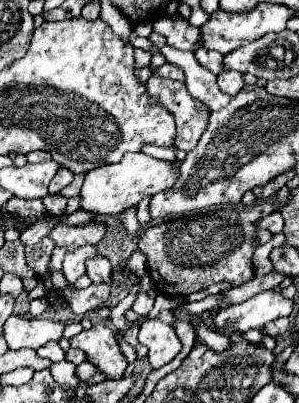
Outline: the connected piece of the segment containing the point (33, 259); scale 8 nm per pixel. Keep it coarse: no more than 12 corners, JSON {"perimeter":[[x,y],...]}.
{"perimeter":[[48,214],[20,234],[26,262],[46,274],[54,240],[50,230],[64,218]]}

